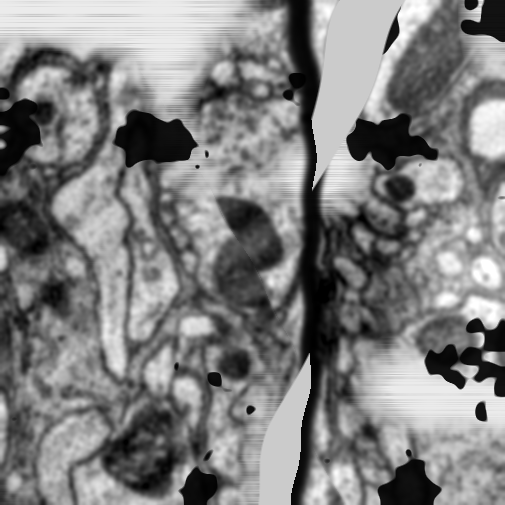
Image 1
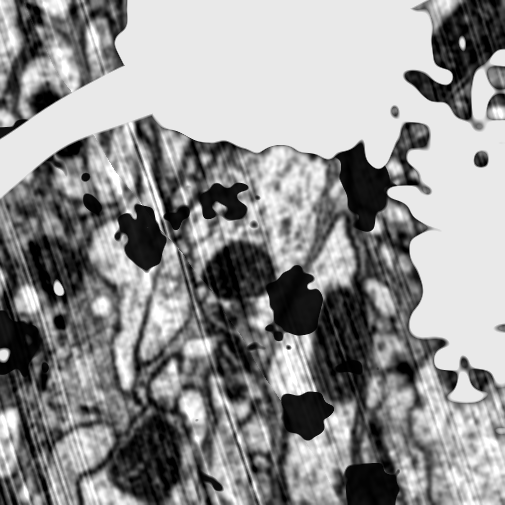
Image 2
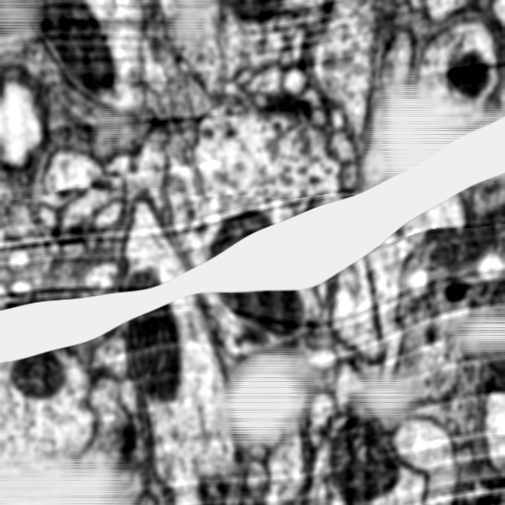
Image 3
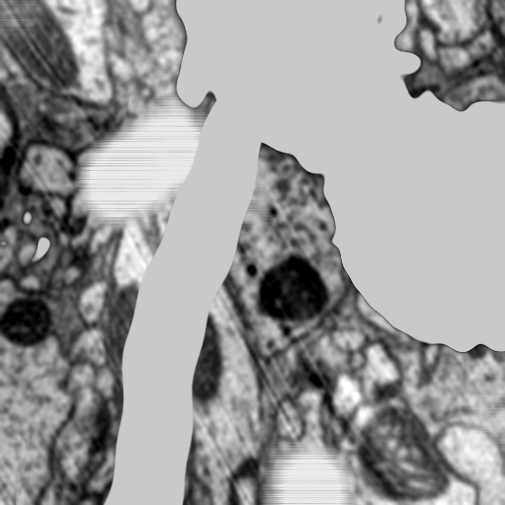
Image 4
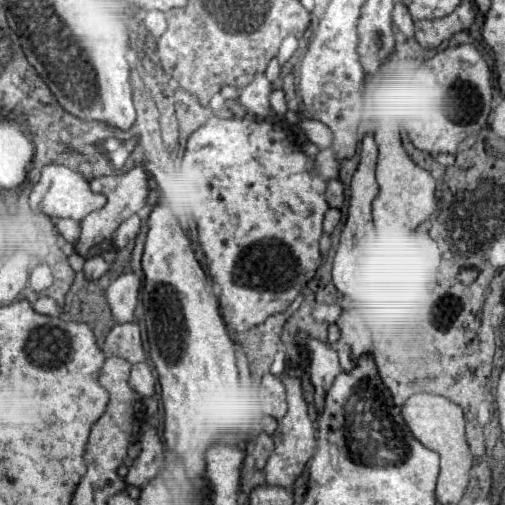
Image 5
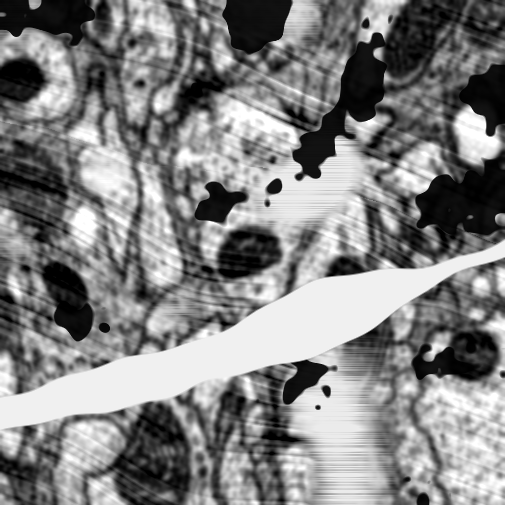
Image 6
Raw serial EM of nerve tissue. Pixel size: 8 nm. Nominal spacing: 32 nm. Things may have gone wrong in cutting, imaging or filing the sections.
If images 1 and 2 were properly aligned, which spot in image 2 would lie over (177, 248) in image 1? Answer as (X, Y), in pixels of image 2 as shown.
(194, 285)

